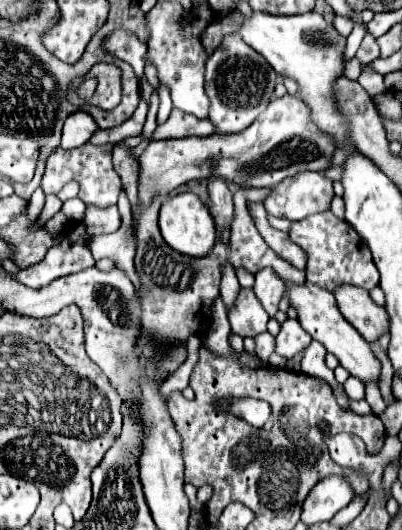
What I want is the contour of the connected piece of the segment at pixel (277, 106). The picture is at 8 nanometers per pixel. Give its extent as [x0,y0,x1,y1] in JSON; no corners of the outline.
[138,96,334,206]

